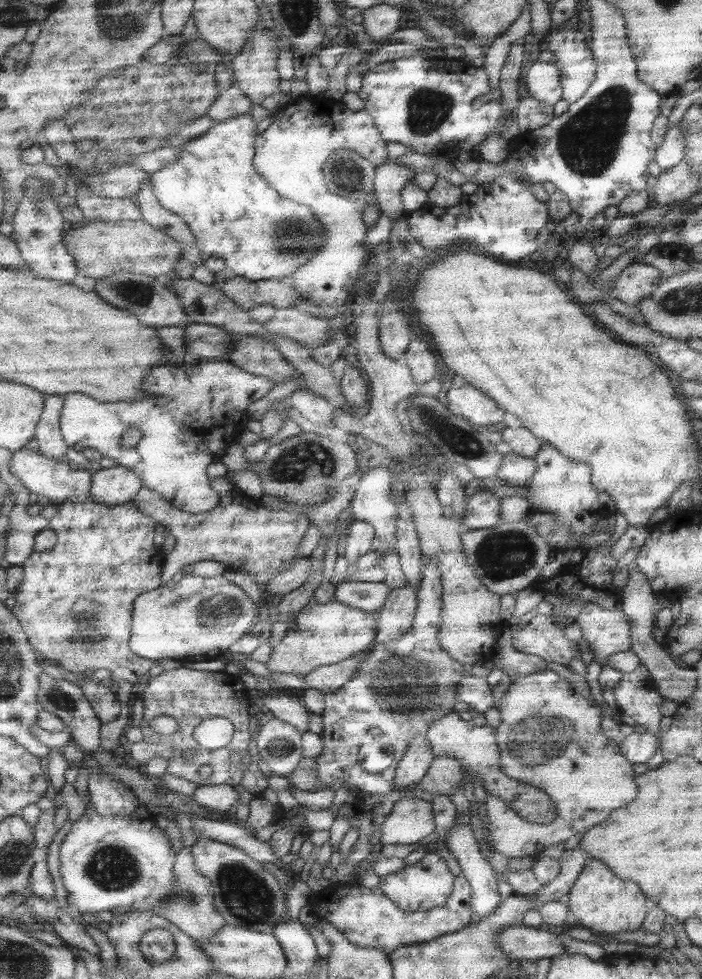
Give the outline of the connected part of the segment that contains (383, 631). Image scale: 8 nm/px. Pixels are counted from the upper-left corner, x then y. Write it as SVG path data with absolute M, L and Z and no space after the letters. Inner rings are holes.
M411 584L404 588L392 589L386 606L377 613L379 635L378 645L388 645L404 637L415 626L419 611L419 589Z

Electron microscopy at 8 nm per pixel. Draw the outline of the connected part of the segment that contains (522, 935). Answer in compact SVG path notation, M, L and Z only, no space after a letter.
M508 927L500 931L499 946L515 962L556 958L567 953L556 934L534 927Z

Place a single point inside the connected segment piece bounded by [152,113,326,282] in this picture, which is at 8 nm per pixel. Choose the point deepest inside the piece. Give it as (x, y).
(236, 215)

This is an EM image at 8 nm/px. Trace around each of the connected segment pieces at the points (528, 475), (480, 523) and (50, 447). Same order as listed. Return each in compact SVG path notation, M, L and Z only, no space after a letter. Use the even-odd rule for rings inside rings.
M510 453L503 458L495 477L502 484L524 487L531 482L536 471L537 466L533 458Z
M483 490L467 500L463 522L469 530L492 528L500 523L500 501L496 495Z
M47 395L43 418L39 422L35 436L40 445L41 454L58 460L66 460L72 452L71 446L63 435L64 402L67 402L64 396Z

